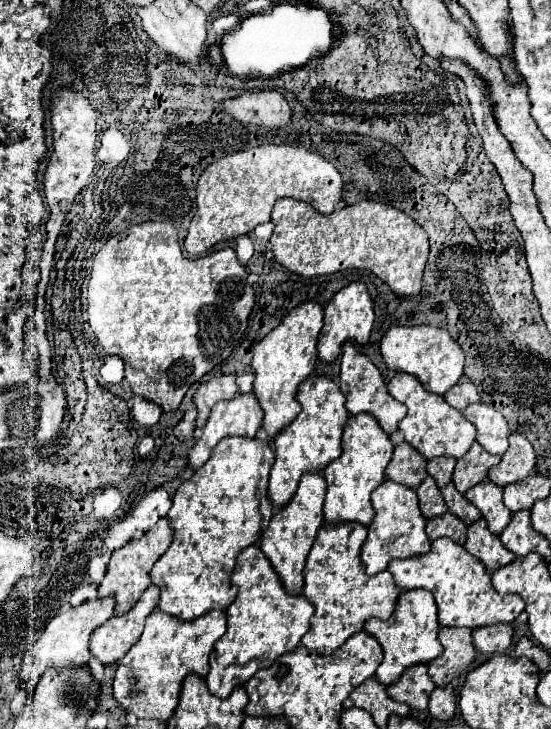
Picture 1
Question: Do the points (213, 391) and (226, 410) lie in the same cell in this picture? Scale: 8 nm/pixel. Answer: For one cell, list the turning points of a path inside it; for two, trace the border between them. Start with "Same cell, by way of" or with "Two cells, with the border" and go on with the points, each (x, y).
Two cells, with the border (203, 428), (209, 415), (212, 413), (213, 407), (217, 403), (234, 399), (238, 394)

